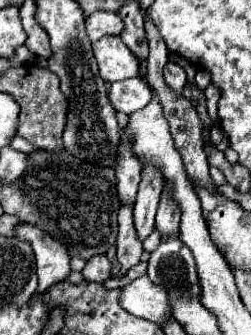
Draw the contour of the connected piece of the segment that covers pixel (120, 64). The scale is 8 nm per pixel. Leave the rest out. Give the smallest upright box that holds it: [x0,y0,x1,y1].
[92,36,138,82]

